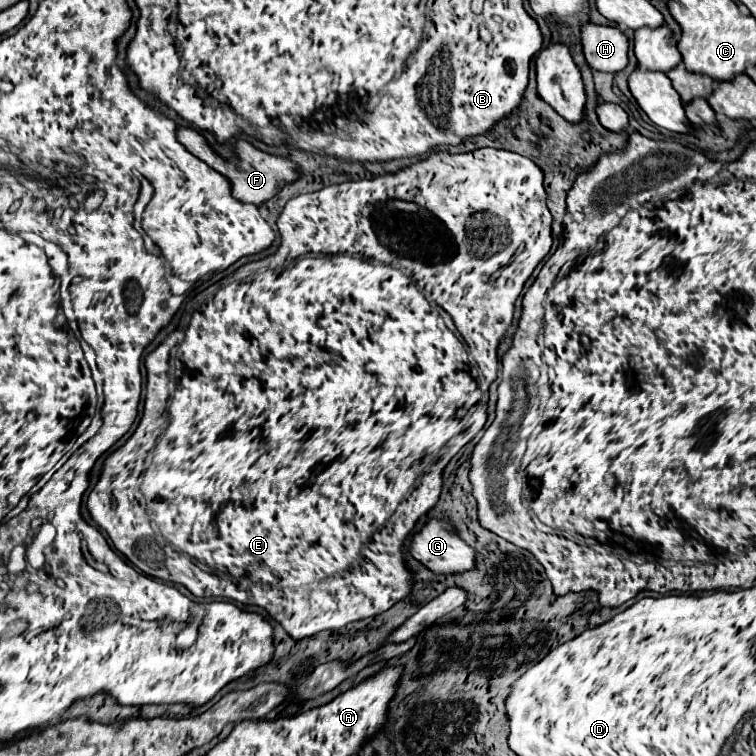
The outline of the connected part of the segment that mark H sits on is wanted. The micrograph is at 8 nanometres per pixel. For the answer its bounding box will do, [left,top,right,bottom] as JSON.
[579,22,629,74]

